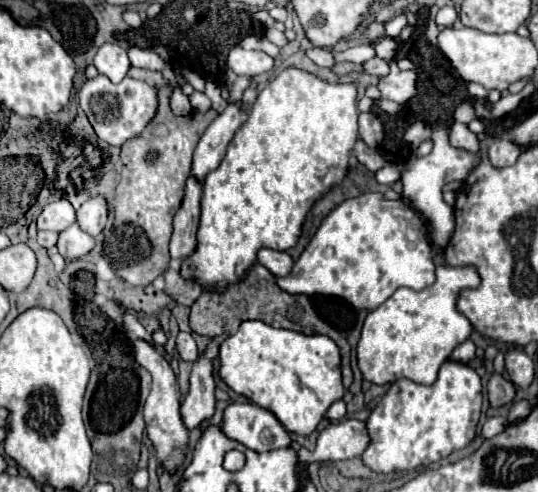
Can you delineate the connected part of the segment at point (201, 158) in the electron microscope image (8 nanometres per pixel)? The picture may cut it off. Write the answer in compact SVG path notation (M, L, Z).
M245 102L241 106L229 104L227 110L223 114L219 114L209 124L205 134L201 136L201 140L193 152L193 168L191 168L191 176L195 176L195 180L199 180L199 184L203 184L205 176L221 164L223 152L227 150L227 144L231 142L231 138L239 130L239 126L247 120L249 108L251 106Z

